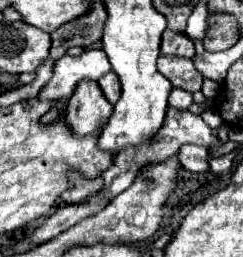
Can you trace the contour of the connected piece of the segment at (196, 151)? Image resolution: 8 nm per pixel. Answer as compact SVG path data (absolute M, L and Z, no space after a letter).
M182 146L178 150L178 160L190 172L208 170L208 150L204 150L202 146Z

